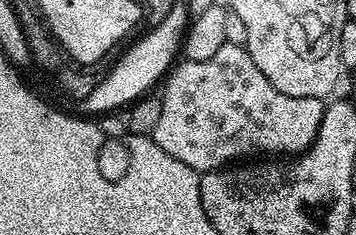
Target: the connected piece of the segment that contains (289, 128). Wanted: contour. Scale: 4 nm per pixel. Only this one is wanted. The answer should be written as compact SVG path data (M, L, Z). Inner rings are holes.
M224 43L208 61L177 62L163 80L163 87L164 91L160 95L162 113L158 113L158 125L154 125L150 137L158 149L170 153L170 157L182 161L182 165L190 165L190 169L197 173L227 168L243 160L240 159L243 155L295 157L301 151L307 151L318 137L326 106L324 99L290 97L274 89L274 85L266 81L266 73L254 65L247 46L239 47L229 43Z

